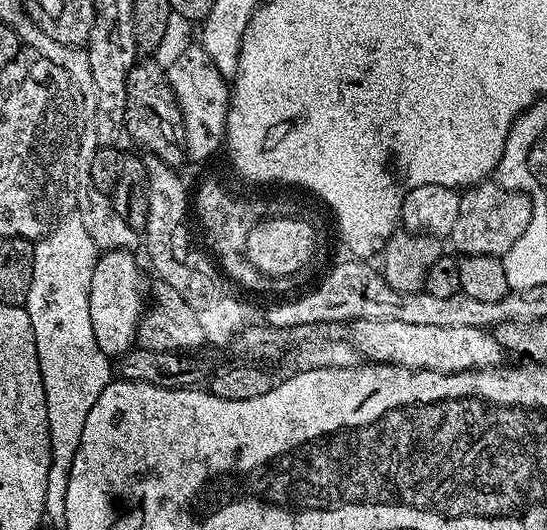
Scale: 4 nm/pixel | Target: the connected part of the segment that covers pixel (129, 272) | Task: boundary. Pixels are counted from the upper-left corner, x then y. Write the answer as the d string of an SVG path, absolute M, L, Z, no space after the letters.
M106 251L98 256L91 277L88 298L91 325L100 351L111 359L124 355L134 346L137 327L145 312L147 283L145 287L143 273L134 257L130 251Z

